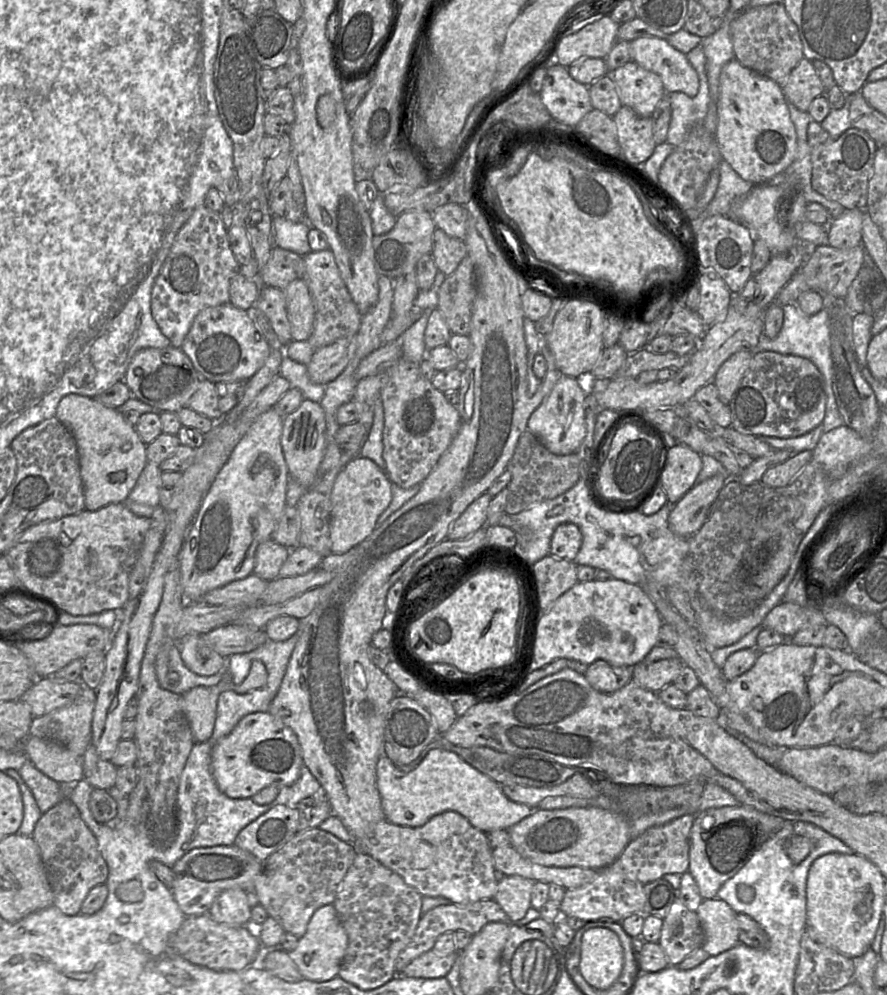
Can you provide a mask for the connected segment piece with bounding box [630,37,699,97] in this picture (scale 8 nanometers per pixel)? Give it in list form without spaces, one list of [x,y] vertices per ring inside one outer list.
[[[639,37],[630,42],[631,60],[646,70],[660,76],[665,92],[683,92],[689,97],[695,97],[698,93],[699,78],[697,72],[688,61],[686,55],[665,39],[657,37]]]

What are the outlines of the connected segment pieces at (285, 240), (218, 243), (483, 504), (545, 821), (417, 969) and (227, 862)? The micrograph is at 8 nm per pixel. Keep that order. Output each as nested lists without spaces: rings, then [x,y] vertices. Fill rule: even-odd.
[[[273,216],[273,244],[280,248],[290,250],[301,256],[310,253],[308,232],[312,227],[308,218],[299,222],[292,222],[283,217]]]
[[[205,204],[195,208],[177,233],[152,288],[151,313],[171,346],[182,346],[200,311],[230,302],[230,282],[240,266],[231,250],[221,214]]]
[[[483,493],[450,525],[447,539],[464,539],[487,524],[487,510],[492,496]]]
[[[570,807],[565,809],[534,809],[533,814],[508,829],[514,848],[530,861],[554,867],[603,869],[611,865],[632,840],[628,818],[618,812],[599,807]]]
[[[430,950],[415,958],[398,975],[410,978],[445,977],[456,958],[457,952],[446,955]]]
[[[234,844],[200,847],[187,852],[172,866],[175,879],[170,889],[186,916],[209,914],[213,901],[223,891],[233,888],[252,890],[262,869],[263,862]]]

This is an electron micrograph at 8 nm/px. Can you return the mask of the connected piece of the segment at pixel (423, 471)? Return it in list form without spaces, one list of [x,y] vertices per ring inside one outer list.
[[[399,359],[388,370],[388,382],[381,392],[384,409],[383,459],[385,473],[391,483],[407,489],[421,484],[436,466],[438,460],[457,435],[461,418],[457,408],[445,398],[445,393],[436,389],[431,380],[426,379],[420,371],[420,364]]]

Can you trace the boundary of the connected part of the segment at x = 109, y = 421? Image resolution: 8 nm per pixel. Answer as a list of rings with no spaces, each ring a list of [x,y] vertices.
[[[68,394],[61,398],[55,417],[71,431],[77,444],[85,509],[96,511],[112,503],[123,503],[147,462],[146,444],[141,440],[135,426],[129,424],[118,409],[104,406],[94,398],[79,394]]]

